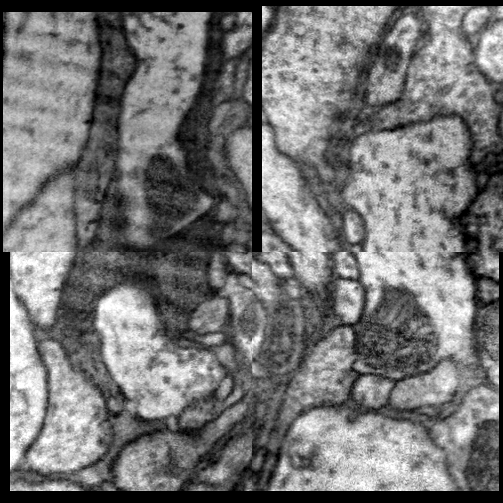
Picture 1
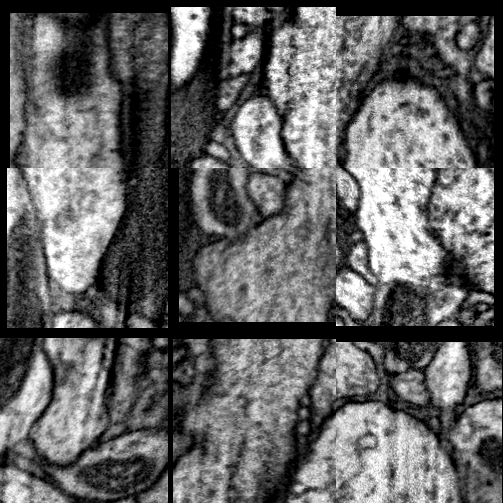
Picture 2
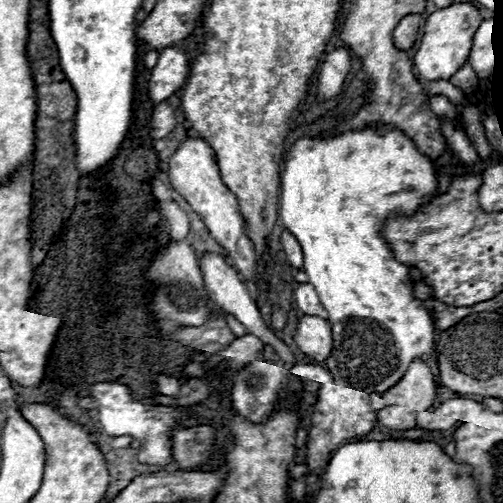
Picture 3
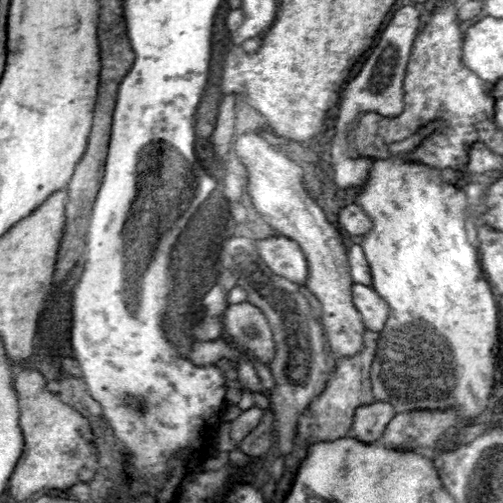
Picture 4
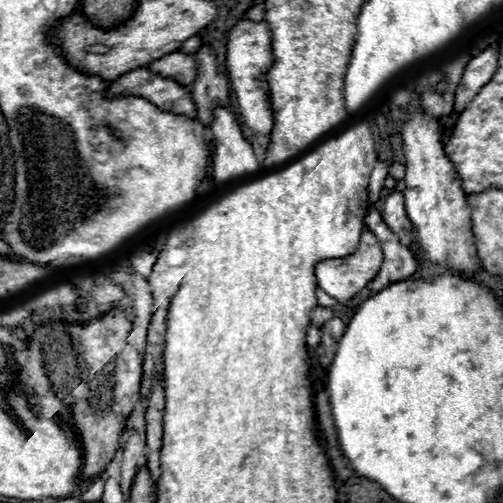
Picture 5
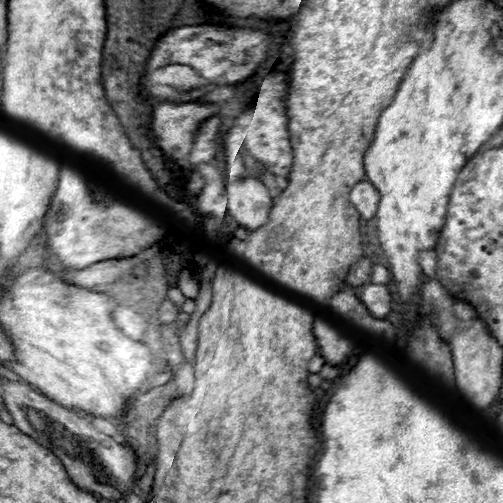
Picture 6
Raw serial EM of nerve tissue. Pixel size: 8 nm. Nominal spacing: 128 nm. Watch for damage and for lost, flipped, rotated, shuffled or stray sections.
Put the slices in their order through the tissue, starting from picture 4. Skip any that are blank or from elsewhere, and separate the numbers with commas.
4, 1, 3, 2, 6, 5

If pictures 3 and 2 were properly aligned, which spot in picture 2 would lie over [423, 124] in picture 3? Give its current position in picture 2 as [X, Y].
[472, 122]

